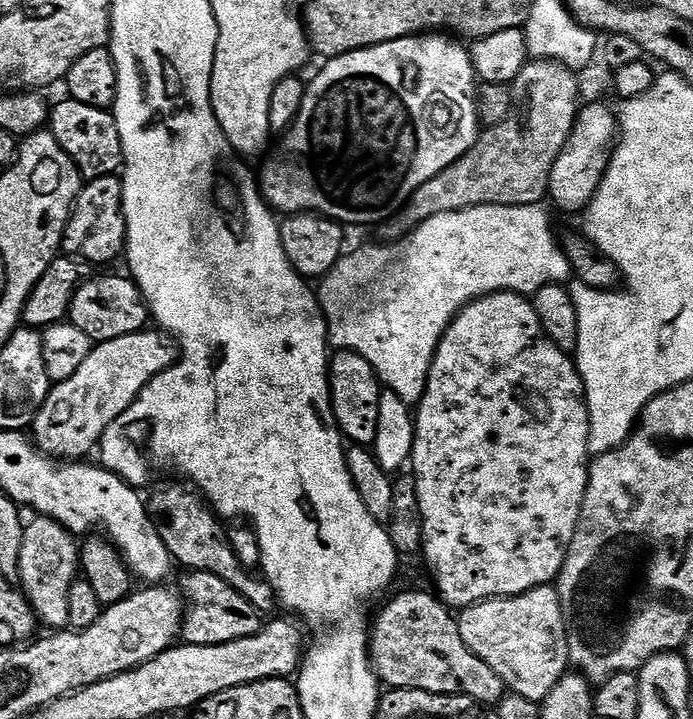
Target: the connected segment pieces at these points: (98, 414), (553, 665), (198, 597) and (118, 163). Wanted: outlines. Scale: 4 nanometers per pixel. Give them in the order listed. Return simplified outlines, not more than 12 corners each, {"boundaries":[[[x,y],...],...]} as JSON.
{"boundaries":[[[156,330],[110,338],[49,387],[30,429],[61,462],[177,359]],[[545,586],[459,613],[462,642],[509,693],[543,702],[569,671]],[[189,571],[178,585],[182,640],[250,638],[262,613],[222,578]],[[64,98],[50,131],[81,177],[124,158],[109,109]]]}

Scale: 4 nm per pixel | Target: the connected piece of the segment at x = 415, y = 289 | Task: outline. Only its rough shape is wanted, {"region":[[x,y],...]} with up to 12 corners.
{"region":[[540,204],[434,214],[341,256],[336,350],[409,406],[492,292],[573,275]]}

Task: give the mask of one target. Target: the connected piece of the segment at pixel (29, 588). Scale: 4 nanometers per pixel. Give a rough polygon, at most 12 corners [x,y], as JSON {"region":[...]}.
{"region":[[28,520],[20,587],[37,621],[68,628],[77,537]]}

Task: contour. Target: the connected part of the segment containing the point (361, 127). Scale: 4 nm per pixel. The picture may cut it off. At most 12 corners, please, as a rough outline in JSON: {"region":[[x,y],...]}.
{"region":[[472,53],[331,57],[265,162],[269,208],[375,225],[466,155]]}

